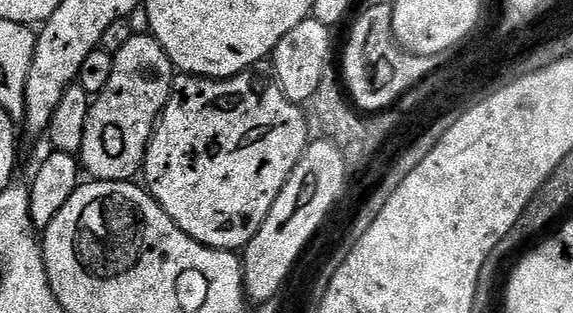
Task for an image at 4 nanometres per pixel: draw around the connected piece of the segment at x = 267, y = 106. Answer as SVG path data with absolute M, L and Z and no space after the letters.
M251 68L240 72L231 78L197 78L194 74L179 73L175 77L168 100L164 104L162 114L158 118L158 123L154 125L154 135L150 138L150 143L146 149L146 160L142 164L141 173L146 174L145 189L150 191L150 195L168 212L172 219L185 234L192 236L200 244L211 246L217 250L228 250L231 252L241 251L253 238L256 232L264 224L268 212L272 212L272 204L276 204L276 196L284 188L288 176L292 176L292 168L307 153L306 146L306 118L302 115L302 110L297 106L297 101L292 100L291 95L279 88L273 73L262 71L262 68Z

